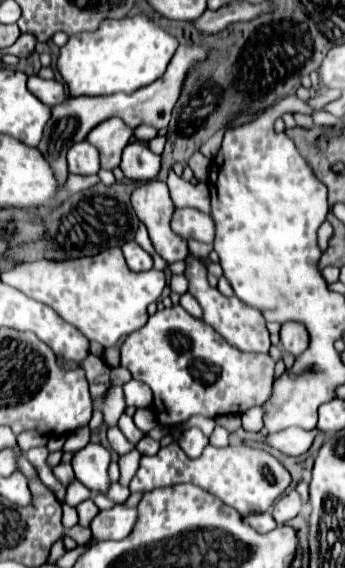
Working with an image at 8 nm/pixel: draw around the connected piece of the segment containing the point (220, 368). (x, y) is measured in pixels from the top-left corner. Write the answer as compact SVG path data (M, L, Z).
M183 306L157 310L153 316L149 316L141 330L131 332L131 336L127 336L121 344L121 366L131 370L135 380L145 382L153 390L153 410L163 426L185 422L193 414L217 418L219 414L241 415L253 406L261 406L271 394L275 375L275 360L269 354L239 352L227 344L209 324L185 312Z

